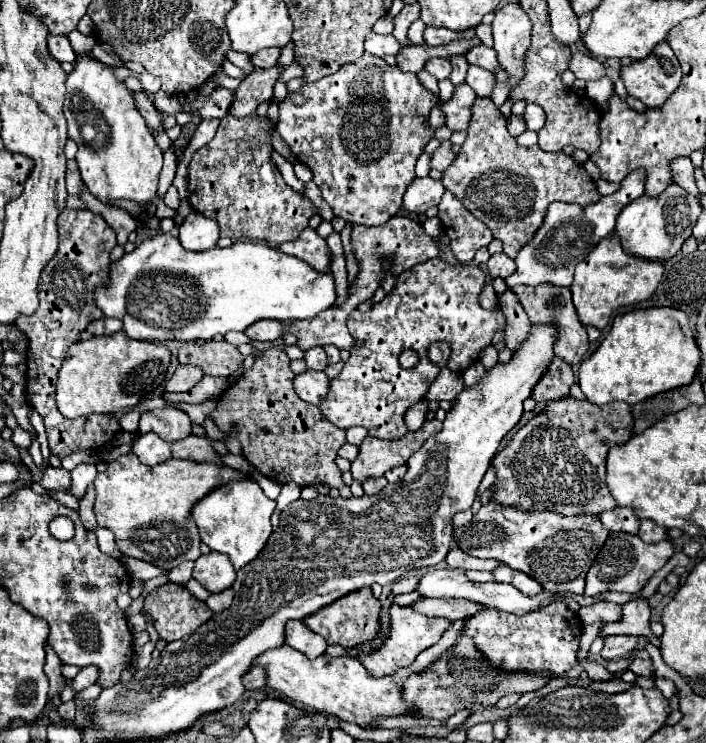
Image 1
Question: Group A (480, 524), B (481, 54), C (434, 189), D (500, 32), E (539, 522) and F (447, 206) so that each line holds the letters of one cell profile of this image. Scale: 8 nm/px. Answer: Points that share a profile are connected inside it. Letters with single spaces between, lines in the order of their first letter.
A E
B
C
D
F

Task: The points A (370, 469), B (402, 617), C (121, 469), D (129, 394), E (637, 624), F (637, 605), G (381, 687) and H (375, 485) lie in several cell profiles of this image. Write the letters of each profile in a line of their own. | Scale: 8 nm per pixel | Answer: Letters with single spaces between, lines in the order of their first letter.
A
B
C
D
E F
G
H

